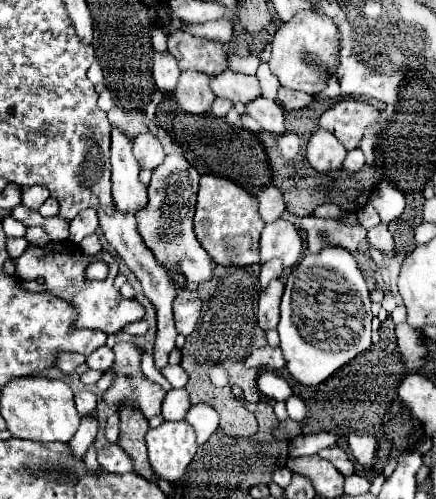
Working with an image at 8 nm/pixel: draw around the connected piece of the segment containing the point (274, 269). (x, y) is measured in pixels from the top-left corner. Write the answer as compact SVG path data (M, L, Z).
M271 259L271 261L267 261L265 265L261 265L261 275L259 275L261 289L265 289L271 279L277 279L277 277L281 275L281 271L283 271L283 265L281 265L281 261L277 261L277 259Z

